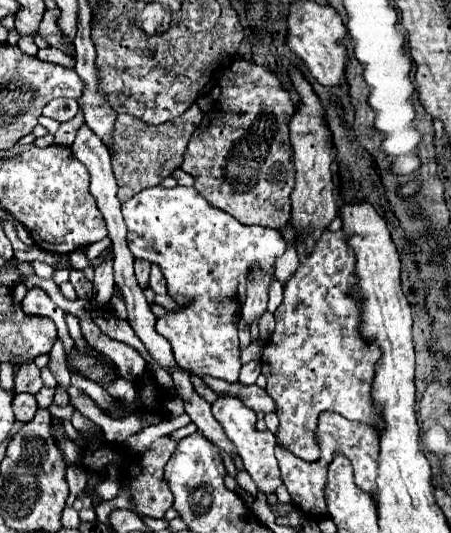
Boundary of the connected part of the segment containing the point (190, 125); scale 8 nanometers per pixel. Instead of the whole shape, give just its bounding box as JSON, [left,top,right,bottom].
[112,105,202,203]

